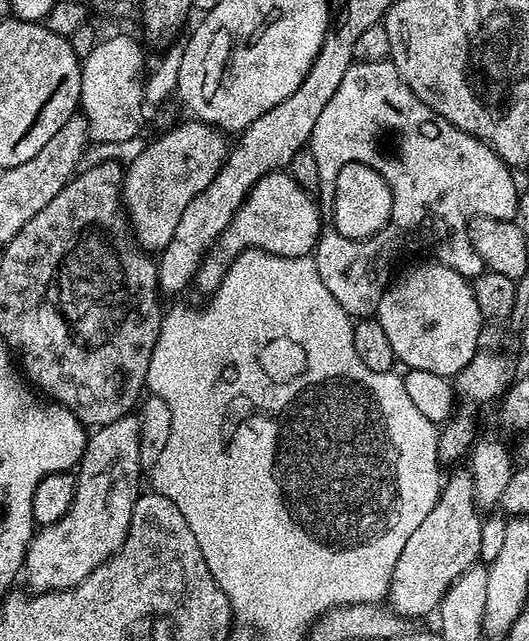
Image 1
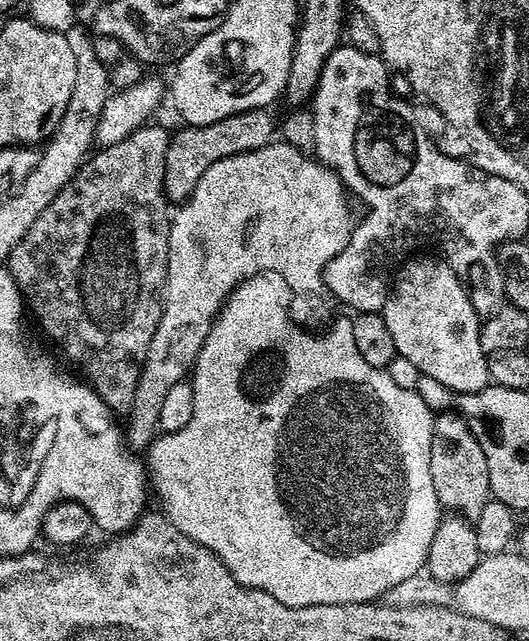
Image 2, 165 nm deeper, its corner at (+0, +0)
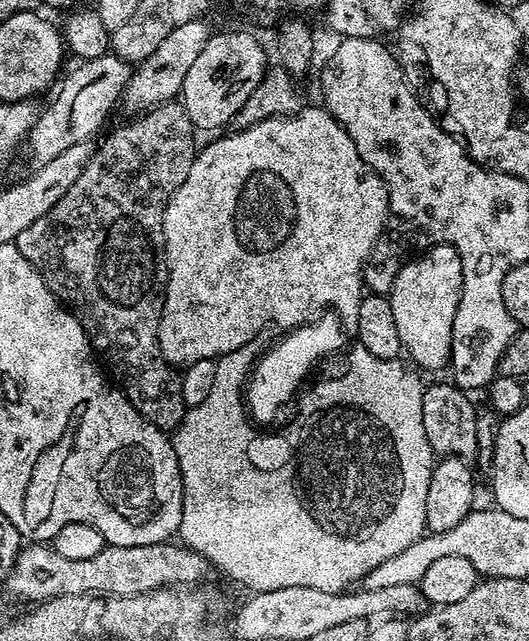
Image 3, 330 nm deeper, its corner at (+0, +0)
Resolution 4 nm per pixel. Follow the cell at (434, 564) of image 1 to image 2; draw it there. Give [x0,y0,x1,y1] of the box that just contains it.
[430,414,493,522]

